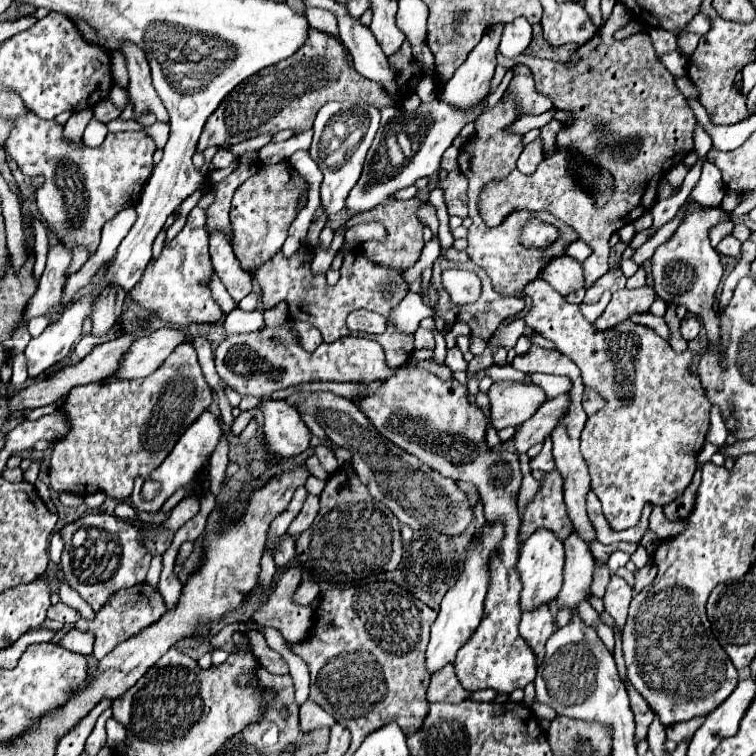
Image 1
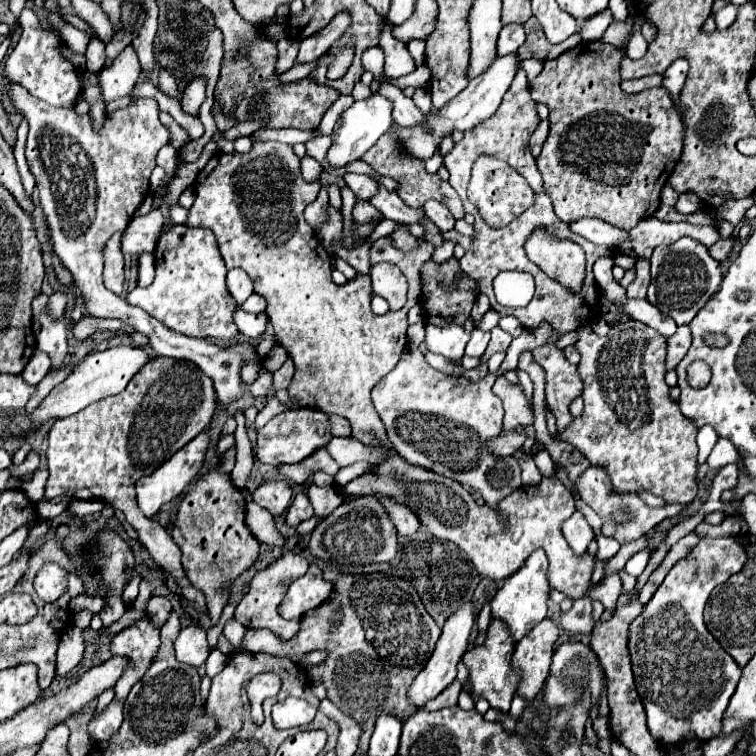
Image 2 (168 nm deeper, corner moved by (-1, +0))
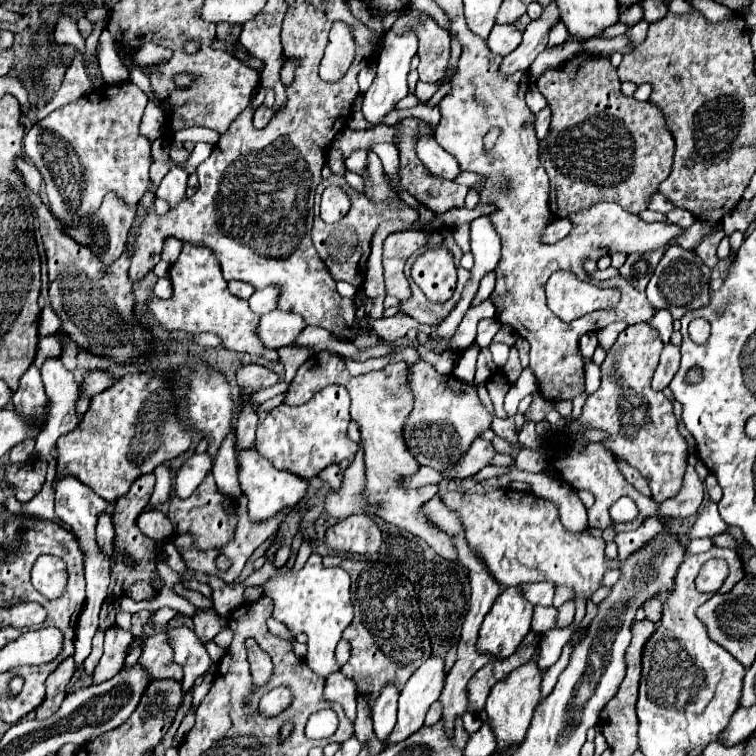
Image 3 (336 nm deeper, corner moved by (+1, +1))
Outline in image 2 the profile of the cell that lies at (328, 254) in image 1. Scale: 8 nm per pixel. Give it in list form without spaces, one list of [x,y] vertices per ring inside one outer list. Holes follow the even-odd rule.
[[[346,173],[343,176],[345,183],[356,195],[356,200],[368,201],[378,193],[378,183],[370,176],[355,173]]]

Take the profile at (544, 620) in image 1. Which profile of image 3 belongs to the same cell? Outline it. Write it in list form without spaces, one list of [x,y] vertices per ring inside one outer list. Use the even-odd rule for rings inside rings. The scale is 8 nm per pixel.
[[[540,646],[536,648],[534,658],[530,658],[526,664],[522,664],[520,668],[512,670],[504,680],[496,682],[496,686],[490,692],[490,698],[486,702],[486,712],[488,712],[488,720],[496,732],[498,738],[498,748],[496,752],[512,746],[512,744],[520,744],[526,736],[526,730],[530,726],[532,720],[532,712],[534,706],[540,702],[540,680],[542,680],[542,670],[538,666],[538,656],[540,656]]]

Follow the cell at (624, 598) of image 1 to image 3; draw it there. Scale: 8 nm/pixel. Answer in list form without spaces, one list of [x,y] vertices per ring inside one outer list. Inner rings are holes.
[[[496,488],[486,494],[448,492],[442,504],[452,510],[462,522],[466,542],[474,554],[486,564],[500,588],[524,582],[552,582],[554,586],[568,586],[574,598],[558,610],[558,628],[570,626],[574,620],[576,598],[586,598],[602,586],[606,570],[620,568],[618,560],[604,558],[604,540],[590,534],[572,536],[564,530],[558,518],[558,506],[532,492],[518,492],[510,488]]]

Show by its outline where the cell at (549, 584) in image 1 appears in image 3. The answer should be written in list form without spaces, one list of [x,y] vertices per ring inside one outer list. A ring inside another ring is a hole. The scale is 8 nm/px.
[[[510,586],[504,588],[496,602],[492,604],[490,612],[486,614],[482,628],[480,628],[480,638],[478,638],[478,650],[482,652],[490,652],[494,654],[498,660],[510,656],[516,652],[518,644],[522,642],[522,638],[530,632],[530,624],[532,624],[532,616],[534,616],[534,606],[526,600],[526,594],[522,590],[522,586]]]

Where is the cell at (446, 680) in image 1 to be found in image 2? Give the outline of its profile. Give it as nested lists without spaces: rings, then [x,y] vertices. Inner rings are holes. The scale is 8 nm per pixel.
[[[454,681],[454,683],[452,683],[450,687],[446,687],[436,699],[428,701],[424,709],[426,709],[426,711],[438,711],[438,709],[444,709],[444,707],[454,707],[454,705],[458,703],[460,689],[462,689],[460,681]]]

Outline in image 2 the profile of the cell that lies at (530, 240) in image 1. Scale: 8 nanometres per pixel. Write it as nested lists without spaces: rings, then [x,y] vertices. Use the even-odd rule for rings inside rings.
[[[536,229],[526,241],[526,255],[568,291],[580,291],[586,275],[586,257],[580,245],[560,241],[544,229]]]

